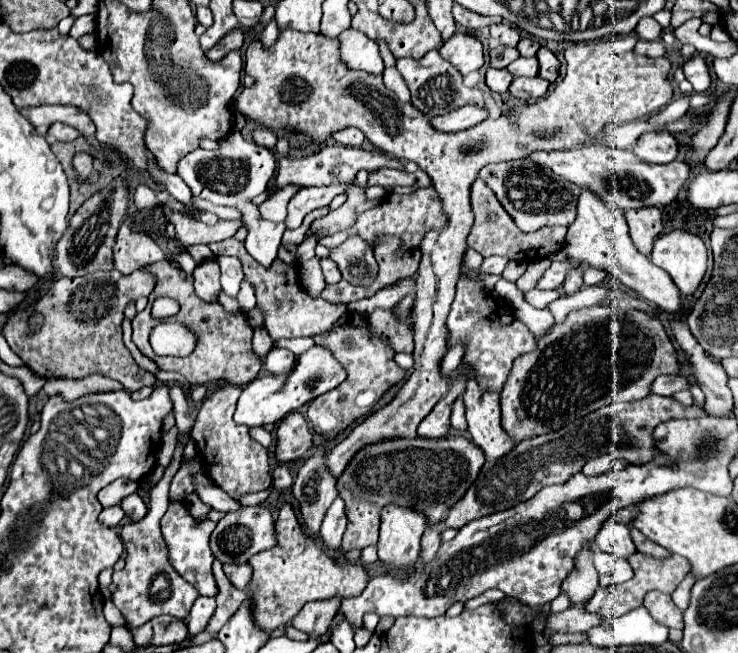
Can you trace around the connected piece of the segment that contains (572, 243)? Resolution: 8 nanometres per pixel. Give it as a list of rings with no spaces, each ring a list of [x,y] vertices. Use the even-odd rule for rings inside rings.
[[[582,190],[580,194],[578,216],[574,224],[568,228],[566,236],[566,252],[570,252],[572,258],[580,260],[582,264],[610,272],[626,288],[636,290],[642,298],[654,302],[656,306],[664,308],[670,314],[674,314],[680,308],[678,288],[662,268],[654,266],[650,258],[636,250],[628,236],[628,224],[624,214],[620,210],[606,206],[604,200],[598,200],[598,196],[594,196],[590,190]]]

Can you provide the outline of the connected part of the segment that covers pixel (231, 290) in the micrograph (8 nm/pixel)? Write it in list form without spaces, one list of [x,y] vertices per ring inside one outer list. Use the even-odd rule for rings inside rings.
[[[220,256],[218,262],[222,268],[222,290],[228,296],[236,296],[240,290],[240,282],[244,278],[242,262],[238,258],[232,258],[232,256]]]

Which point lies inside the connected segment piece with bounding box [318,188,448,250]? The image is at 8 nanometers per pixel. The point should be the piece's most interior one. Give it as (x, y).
(410, 217)

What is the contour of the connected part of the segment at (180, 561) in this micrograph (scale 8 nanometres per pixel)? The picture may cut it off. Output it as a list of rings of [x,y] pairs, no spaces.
[[[174,502],[168,506],[168,512],[164,514],[162,522],[162,538],[166,542],[168,548],[168,560],[174,566],[174,570],[188,580],[200,596],[216,596],[218,594],[218,586],[216,580],[212,576],[212,552],[210,552],[210,534],[216,528],[216,522],[212,520],[204,520],[200,524],[196,524],[196,520],[190,516],[188,508],[184,502]]]

